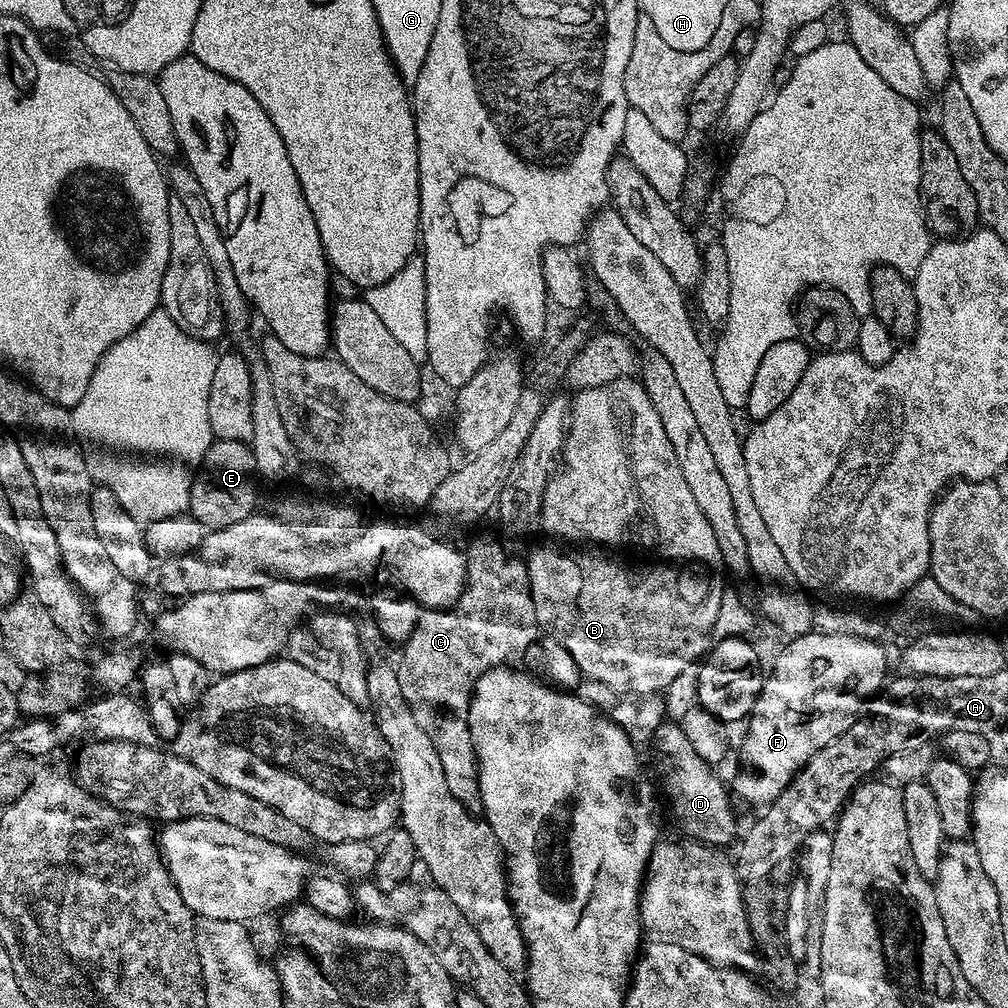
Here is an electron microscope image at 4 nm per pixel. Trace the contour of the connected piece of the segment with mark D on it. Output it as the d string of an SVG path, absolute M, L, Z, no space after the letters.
M679 722L660 724L658 730L654 730L650 748L656 751L656 768L660 771L660 784L664 787L665 794L668 795L668 804L672 807L672 812L676 815L681 830L684 831L681 833L685 837L699 840L701 844L728 846L730 843L729 845L731 845L737 839L738 831L736 832L736 812L732 809L733 797L730 795L729 785L727 788L720 781L720 776L716 773L719 771L713 765L702 762L702 758L698 758L698 753L694 751L694 745L686 738Z

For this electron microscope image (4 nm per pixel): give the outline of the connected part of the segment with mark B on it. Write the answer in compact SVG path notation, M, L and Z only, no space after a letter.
M625 378L606 382L606 386L577 391L575 396L571 401L572 414L568 418L562 463L546 486L538 521L539 527L544 527L545 534L556 540L556 544L549 548L534 549L532 557L527 557L526 560L530 590L534 598L534 614L541 629L564 646L574 662L578 662L581 677L606 682L610 690L620 692L627 698L655 696L663 693L682 670L695 665L709 651L714 622L718 619L719 606L726 589L724 559L718 550L718 538L714 538L714 529L710 527L710 522L706 522L706 514L702 514L690 486L686 486L686 478L682 478L678 458L674 458L674 446L670 446L670 438L666 438L662 421L658 419L658 413L639 379Z

